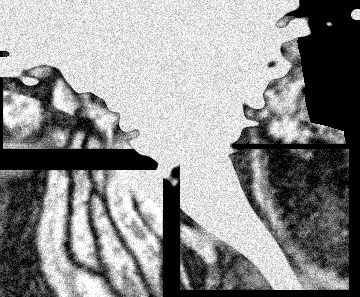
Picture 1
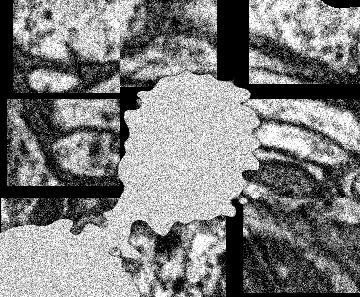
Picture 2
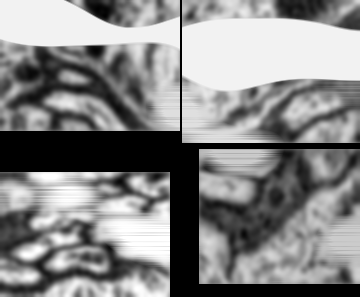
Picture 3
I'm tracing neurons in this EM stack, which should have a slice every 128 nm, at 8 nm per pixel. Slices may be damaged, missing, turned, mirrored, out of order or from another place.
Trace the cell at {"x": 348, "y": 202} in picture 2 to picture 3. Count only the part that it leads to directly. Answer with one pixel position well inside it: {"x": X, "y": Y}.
{"x": 304, "y": 106}

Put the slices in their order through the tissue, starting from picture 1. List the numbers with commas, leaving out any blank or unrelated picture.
1, 2, 3

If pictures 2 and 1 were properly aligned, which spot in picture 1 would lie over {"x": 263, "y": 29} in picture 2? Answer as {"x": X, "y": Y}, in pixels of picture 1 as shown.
{"x": 28, "y": 279}

